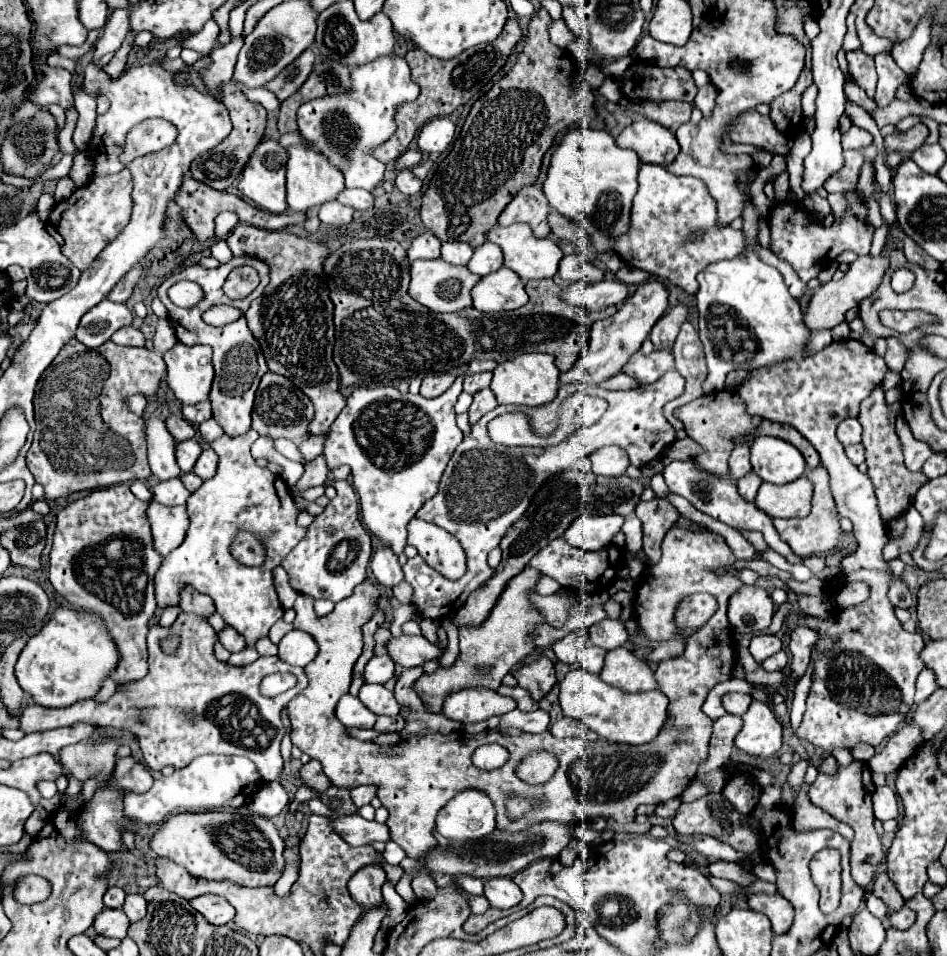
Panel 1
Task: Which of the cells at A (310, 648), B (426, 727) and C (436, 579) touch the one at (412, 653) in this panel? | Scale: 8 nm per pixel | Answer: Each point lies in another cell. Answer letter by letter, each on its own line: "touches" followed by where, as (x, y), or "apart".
A: apart
B: touches (412, 666)
C: apart

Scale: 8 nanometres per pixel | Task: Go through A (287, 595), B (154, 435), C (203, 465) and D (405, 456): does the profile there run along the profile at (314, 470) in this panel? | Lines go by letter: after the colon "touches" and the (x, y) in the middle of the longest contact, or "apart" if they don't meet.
A: apart
B: apart
C: apart
D: touches (326, 462)

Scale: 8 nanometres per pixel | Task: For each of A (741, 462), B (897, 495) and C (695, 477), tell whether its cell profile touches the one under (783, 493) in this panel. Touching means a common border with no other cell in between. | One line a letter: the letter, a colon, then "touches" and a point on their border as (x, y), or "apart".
A: apart
B: apart
C: touches (763, 511)

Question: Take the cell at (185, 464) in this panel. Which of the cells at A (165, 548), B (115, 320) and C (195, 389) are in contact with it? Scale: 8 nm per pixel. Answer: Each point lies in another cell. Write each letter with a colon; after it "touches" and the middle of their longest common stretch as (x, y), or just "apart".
A: apart
B: apart
C: apart

